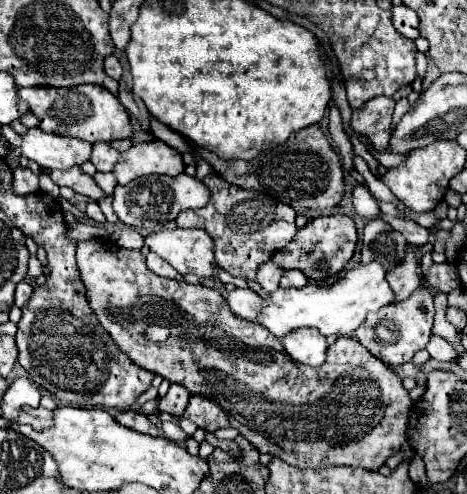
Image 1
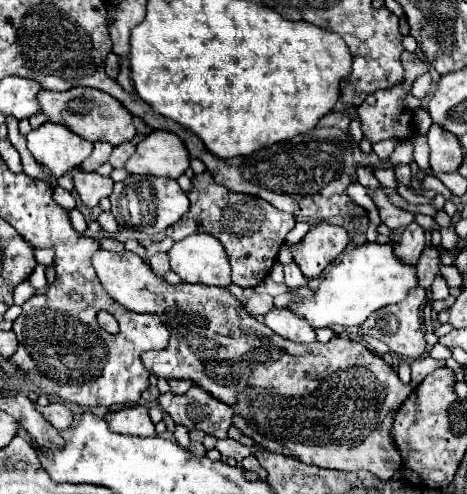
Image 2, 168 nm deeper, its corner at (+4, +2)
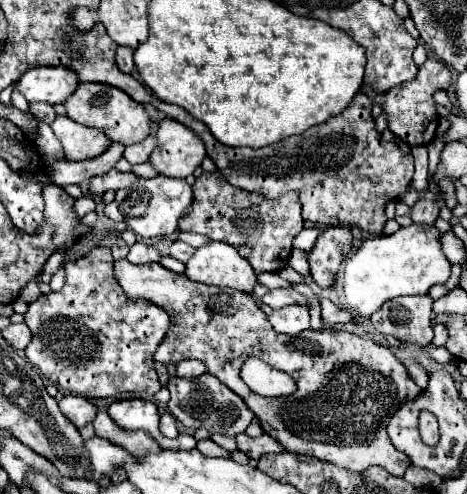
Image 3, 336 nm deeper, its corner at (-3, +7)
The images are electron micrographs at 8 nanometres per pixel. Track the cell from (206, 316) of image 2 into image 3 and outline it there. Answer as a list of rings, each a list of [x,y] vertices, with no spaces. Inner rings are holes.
[[[119,259],[113,271],[127,297],[151,301],[171,315],[171,327],[157,347],[153,361],[177,365],[183,359],[197,359],[205,363],[211,375],[245,401],[255,417],[259,417],[263,431],[279,441],[283,449],[313,455],[351,471],[377,465],[395,477],[405,473],[401,465],[411,465],[411,459],[391,445],[385,427],[389,411],[393,417],[393,413],[403,403],[415,399],[421,389],[389,347],[335,329],[309,329],[295,337],[275,333],[249,293],[195,283],[159,263],[133,265],[127,259]],[[247,357],[259,357],[267,365],[289,373],[297,383],[297,391],[289,397],[259,397],[253,393],[239,377]]]

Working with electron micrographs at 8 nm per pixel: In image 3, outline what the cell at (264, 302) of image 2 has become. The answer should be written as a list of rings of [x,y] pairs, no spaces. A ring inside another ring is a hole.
[[[273,289],[261,299],[261,303],[269,305],[273,309],[279,309],[285,305],[307,305],[305,297],[301,293],[297,293],[295,289]]]

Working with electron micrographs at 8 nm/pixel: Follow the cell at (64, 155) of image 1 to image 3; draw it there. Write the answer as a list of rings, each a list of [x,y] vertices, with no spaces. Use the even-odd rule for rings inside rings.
[[[57,115],[55,121],[51,123],[51,129],[55,137],[61,141],[63,155],[67,161],[83,161],[97,157],[107,149],[107,145],[111,145],[111,141],[105,137],[103,131],[83,127],[71,121],[69,117]]]

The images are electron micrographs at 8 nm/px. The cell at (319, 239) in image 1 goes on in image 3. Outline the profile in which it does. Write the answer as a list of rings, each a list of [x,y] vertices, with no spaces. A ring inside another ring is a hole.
[[[327,227],[315,241],[313,249],[309,251],[309,265],[311,265],[311,279],[319,287],[331,287],[335,275],[341,267],[341,261],[351,251],[351,229],[349,227]]]

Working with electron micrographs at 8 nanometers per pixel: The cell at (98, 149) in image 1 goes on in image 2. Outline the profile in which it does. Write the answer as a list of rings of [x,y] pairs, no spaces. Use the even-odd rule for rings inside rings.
[[[126,142],[126,144],[122,144],[122,146],[116,146],[116,148],[112,150],[108,162],[110,162],[114,168],[124,168],[126,160],[134,154],[134,150],[136,150],[136,146],[130,144],[130,142]]]

